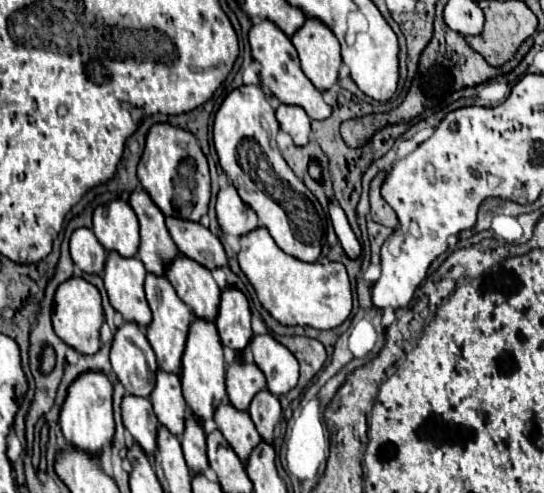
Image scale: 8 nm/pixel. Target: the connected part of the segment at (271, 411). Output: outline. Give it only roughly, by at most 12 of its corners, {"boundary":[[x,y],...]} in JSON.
{"boundary":[[267,389],[249,405],[261,439],[271,443],[281,419],[279,399]]}

